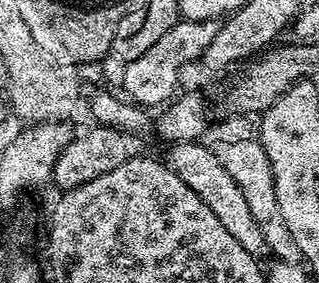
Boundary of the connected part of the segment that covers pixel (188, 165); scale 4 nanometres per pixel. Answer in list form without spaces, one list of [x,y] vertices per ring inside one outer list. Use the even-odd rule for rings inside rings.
[[[198,139],[173,142],[169,146],[170,154],[164,157],[165,164],[170,166],[173,173],[180,175],[180,179],[184,179],[184,183],[188,183],[188,187],[192,187],[196,195],[200,195],[200,199],[204,199],[204,204],[212,210],[212,215],[220,219],[220,224],[232,234],[236,243],[240,243],[240,247],[244,247],[244,251],[248,251],[248,255],[265,258],[268,248],[264,231],[260,231],[260,223],[256,223],[256,215],[252,215],[252,207],[248,207],[248,202],[244,199],[244,191],[240,191],[240,187],[236,187],[236,179],[228,175],[225,160],[219,154],[217,157],[208,146],[201,145],[202,143]]]

